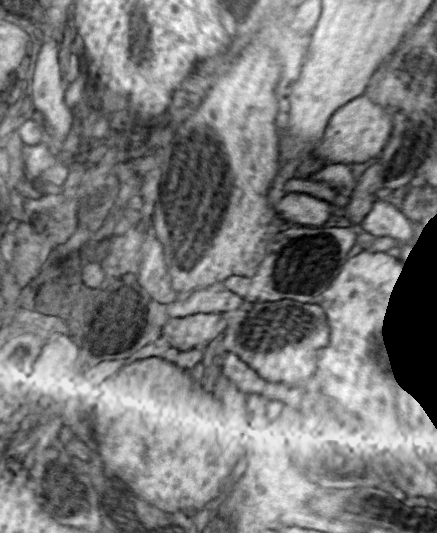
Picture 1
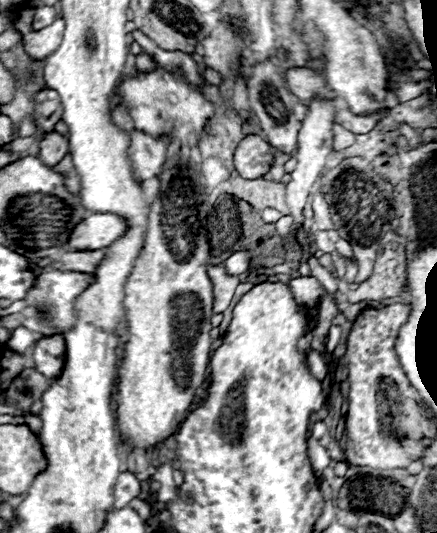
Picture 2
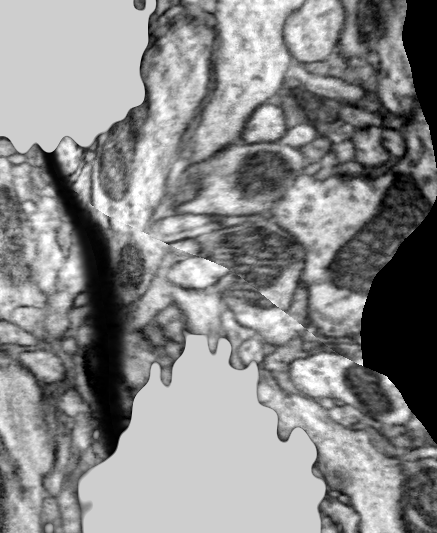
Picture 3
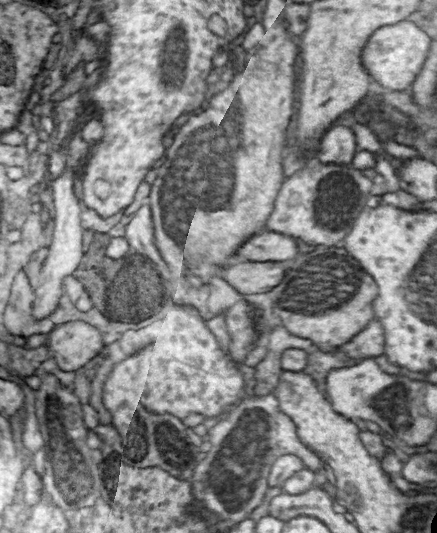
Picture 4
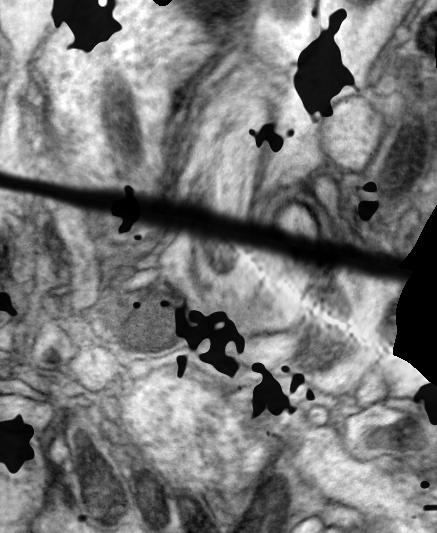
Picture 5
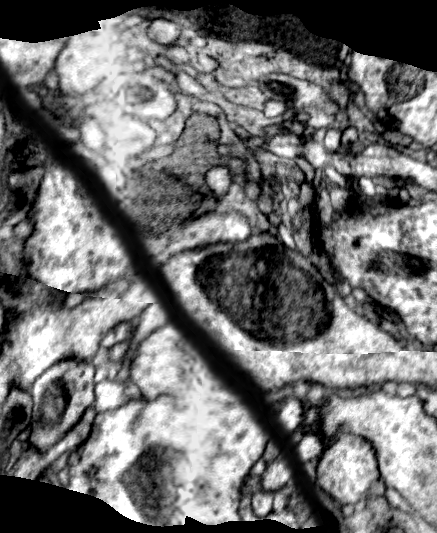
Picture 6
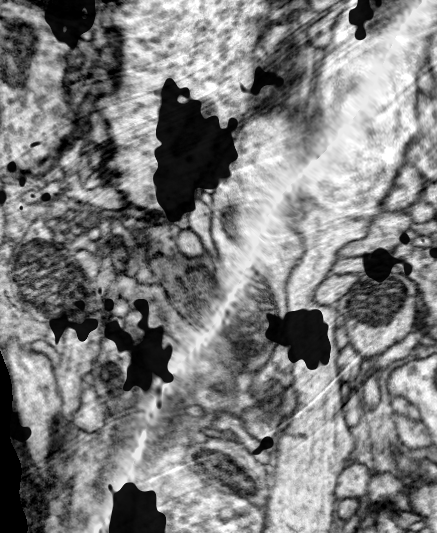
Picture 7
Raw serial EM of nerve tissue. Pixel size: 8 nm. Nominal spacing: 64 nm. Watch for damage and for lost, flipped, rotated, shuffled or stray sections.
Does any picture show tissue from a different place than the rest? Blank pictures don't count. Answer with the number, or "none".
none

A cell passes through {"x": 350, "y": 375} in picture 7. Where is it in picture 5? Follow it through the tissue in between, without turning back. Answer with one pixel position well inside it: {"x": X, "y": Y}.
{"x": 320, "y": 416}

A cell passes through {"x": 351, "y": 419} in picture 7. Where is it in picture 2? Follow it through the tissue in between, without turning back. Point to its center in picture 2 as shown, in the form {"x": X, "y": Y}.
{"x": 47, "y": 113}

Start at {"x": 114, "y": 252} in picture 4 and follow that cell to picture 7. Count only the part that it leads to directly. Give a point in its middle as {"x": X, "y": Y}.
{"x": 190, "y": 244}

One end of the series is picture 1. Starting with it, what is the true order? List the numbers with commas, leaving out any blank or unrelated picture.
1, 6, 5, 4, 3, 2, 7

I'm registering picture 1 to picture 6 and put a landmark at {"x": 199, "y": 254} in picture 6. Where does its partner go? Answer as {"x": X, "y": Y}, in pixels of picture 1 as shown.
{"x": 171, "y": 272}

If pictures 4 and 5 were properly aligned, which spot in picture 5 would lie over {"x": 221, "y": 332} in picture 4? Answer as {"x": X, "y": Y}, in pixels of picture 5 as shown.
{"x": 241, "y": 406}

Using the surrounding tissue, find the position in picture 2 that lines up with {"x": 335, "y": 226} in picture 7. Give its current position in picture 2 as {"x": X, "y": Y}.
{"x": 95, "y": 311}

